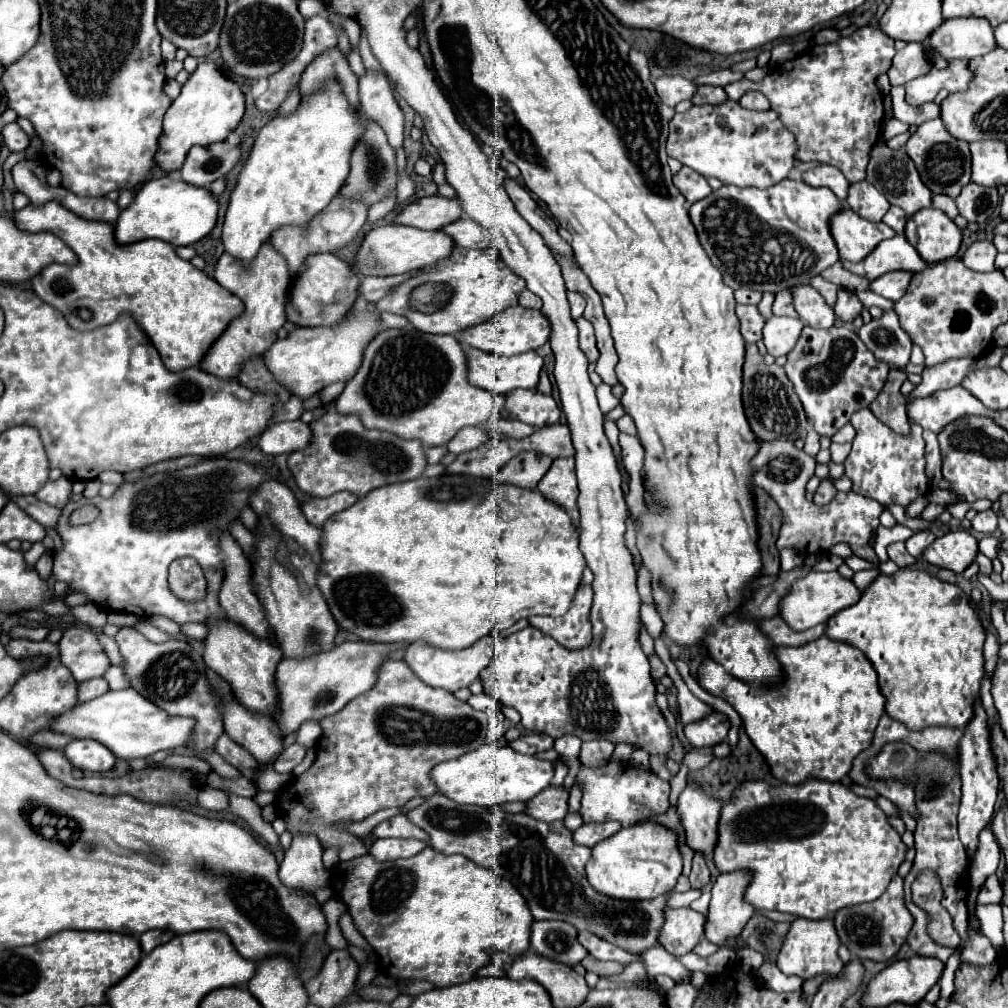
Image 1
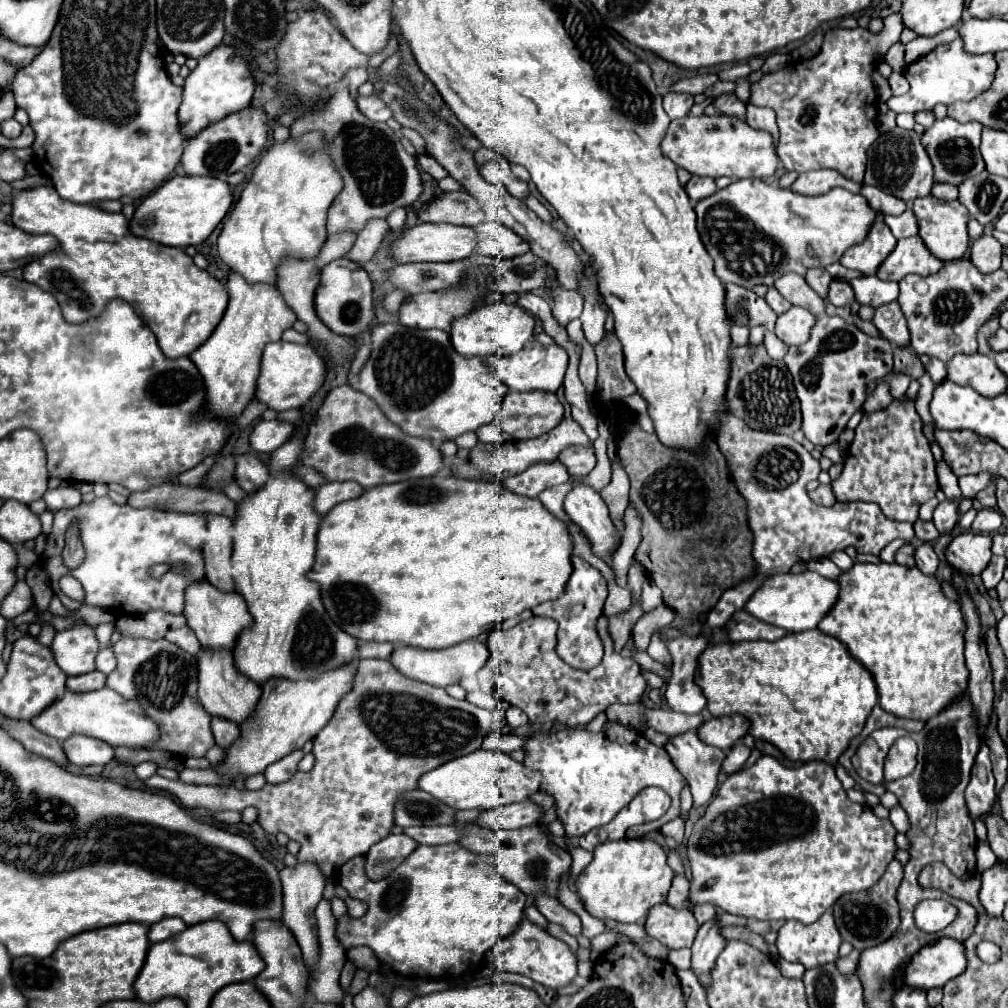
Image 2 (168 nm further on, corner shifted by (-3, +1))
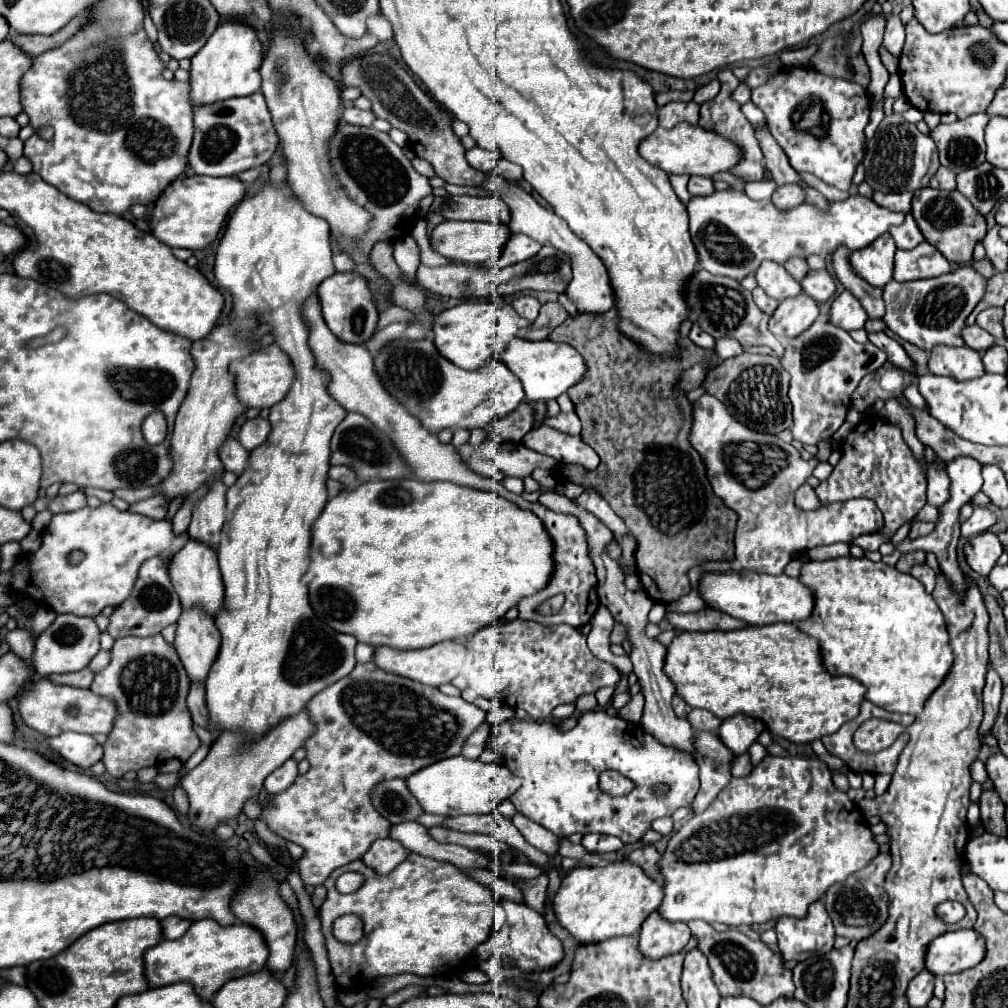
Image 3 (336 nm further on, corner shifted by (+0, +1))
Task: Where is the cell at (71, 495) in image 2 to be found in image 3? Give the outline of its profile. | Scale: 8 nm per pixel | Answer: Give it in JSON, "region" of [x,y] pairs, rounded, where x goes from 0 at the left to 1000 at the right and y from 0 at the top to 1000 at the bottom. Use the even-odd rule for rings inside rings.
{"region":[[[72,488],[72,490],[68,490],[68,492],[57,492],[55,496],[51,496],[51,500],[49,500],[49,506],[53,508],[53,510],[57,510],[57,508],[74,508],[74,506],[80,506],[80,504],[84,504],[86,502],[86,492],[84,492],[84,488]]]}

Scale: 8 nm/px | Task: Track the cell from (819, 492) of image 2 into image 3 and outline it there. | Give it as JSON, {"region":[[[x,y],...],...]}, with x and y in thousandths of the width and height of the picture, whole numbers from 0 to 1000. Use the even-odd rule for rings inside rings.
{"region":[[[797,480],[795,484],[791,484],[791,488],[789,488],[789,500],[795,506],[809,506],[809,504],[814,502],[811,492],[809,492],[809,488],[807,488],[807,484],[803,480]]]}

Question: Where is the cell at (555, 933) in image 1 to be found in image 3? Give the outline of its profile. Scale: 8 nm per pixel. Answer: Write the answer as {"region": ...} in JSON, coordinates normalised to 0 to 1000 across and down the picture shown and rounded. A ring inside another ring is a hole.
{"region":[[[493,871],[489,877],[489,885],[497,891],[505,891],[511,895],[519,895],[519,887],[515,885],[515,881],[509,875],[503,875],[501,871]]]}

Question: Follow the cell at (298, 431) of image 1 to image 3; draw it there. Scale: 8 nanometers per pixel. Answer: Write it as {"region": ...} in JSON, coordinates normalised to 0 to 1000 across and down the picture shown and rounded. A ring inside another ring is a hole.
{"region":[[[251,415],[251,417],[245,417],[239,423],[239,427],[235,431],[235,437],[239,438],[239,442],[243,446],[249,448],[251,444],[255,444],[257,440],[261,440],[265,437],[267,427],[269,427],[269,423],[267,423],[267,419],[263,415]]]}

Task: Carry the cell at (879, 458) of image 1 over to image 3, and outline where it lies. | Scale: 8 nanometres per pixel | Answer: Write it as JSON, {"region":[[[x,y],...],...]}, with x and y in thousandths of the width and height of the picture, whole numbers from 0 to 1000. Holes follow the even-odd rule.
{"region":[[[858,415],[836,440],[836,452],[824,472],[809,484],[814,500],[824,500],[842,494],[860,494],[870,500],[878,514],[878,528],[870,528],[874,538],[882,538],[890,524],[904,518],[918,502],[920,468],[910,460],[894,427],[876,415]]]}

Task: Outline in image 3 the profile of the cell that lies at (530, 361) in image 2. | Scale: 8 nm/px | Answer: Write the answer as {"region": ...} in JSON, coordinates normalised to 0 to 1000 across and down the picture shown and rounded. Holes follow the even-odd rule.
{"region":[[[511,335],[509,339],[505,339],[505,343],[497,351],[497,355],[503,361],[503,365],[519,379],[521,395],[529,397],[529,399],[551,397],[553,393],[563,389],[566,383],[576,379],[582,369],[582,361],[580,361],[578,353],[574,353],[574,349],[568,343],[564,343],[561,339],[549,339],[549,337],[527,339],[527,337]]]}

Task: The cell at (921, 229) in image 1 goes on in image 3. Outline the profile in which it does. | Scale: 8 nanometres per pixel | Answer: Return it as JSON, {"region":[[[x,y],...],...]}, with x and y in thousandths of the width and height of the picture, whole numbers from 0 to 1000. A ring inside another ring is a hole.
{"region":[[[922,185],[910,188],[906,194],[904,212],[912,228],[916,230],[918,238],[926,242],[941,260],[949,260],[949,262],[963,260],[965,246],[977,236],[979,230],[977,214],[973,214],[973,210],[969,210],[969,206],[965,206],[965,202],[961,202],[961,198],[957,198],[957,194],[953,194],[953,190],[949,188],[938,190]]]}

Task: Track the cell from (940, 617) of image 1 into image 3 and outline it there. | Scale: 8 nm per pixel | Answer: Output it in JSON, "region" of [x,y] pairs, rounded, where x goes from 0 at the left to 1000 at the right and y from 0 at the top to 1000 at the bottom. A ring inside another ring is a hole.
{"region":[[[846,552],[822,554],[816,558],[805,556],[797,560],[793,575],[807,587],[809,601],[803,613],[789,617],[789,621],[814,639],[814,655],[820,667],[826,671],[842,669],[852,675],[860,683],[858,692],[882,706],[910,708],[924,687],[938,675],[945,659],[936,609],[924,589],[918,587],[916,579],[904,569],[890,567],[876,558]]]}

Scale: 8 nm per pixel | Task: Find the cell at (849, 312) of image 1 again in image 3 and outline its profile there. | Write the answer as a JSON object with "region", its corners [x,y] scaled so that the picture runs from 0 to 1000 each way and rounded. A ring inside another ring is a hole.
{"region":[[[803,268],[801,274],[795,278],[795,286],[799,292],[809,296],[811,300],[818,300],[828,290],[828,280],[820,272],[820,268]]]}

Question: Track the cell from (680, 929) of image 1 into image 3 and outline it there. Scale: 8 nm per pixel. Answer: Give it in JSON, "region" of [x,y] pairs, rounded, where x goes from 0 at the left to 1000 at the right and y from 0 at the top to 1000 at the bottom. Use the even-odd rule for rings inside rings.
{"region":[[[646,905],[634,923],[634,942],[638,948],[654,952],[676,944],[684,931],[686,925],[680,915],[664,915],[652,905]]]}

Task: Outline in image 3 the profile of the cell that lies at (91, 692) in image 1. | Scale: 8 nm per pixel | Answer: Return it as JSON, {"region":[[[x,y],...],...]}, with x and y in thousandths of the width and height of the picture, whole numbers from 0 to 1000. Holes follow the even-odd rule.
{"region":[[[88,663],[76,665],[76,667],[66,667],[66,669],[57,669],[57,671],[49,671],[51,677],[55,679],[66,679],[66,681],[74,681],[74,683],[88,683],[92,677],[92,667]]]}

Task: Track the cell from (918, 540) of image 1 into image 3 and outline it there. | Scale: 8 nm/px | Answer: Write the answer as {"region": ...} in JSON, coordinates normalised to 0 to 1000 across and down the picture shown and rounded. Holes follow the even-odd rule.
{"region":[[[920,560],[908,562],[908,563],[904,565],[904,571],[910,573],[910,575],[918,581],[918,587],[920,587],[920,589],[924,589],[924,585],[928,583],[928,567],[926,567]]]}

